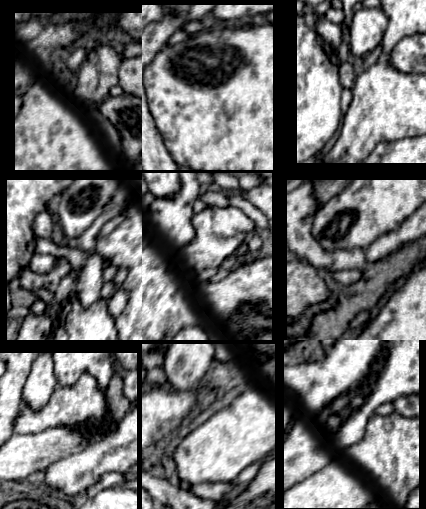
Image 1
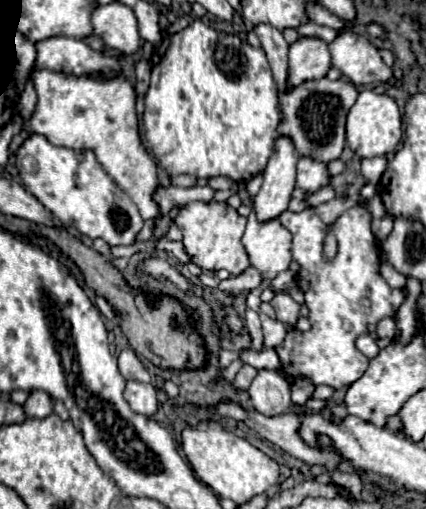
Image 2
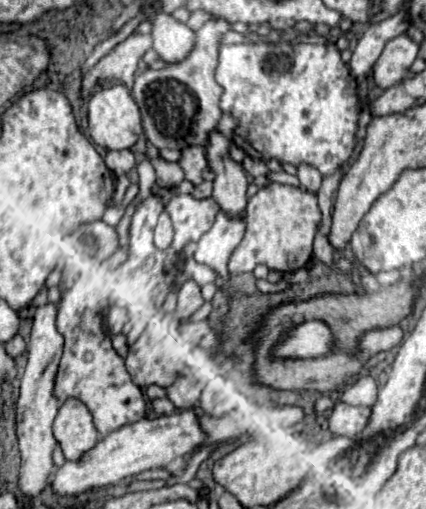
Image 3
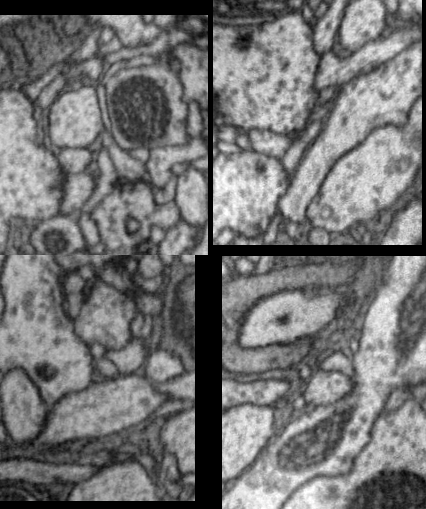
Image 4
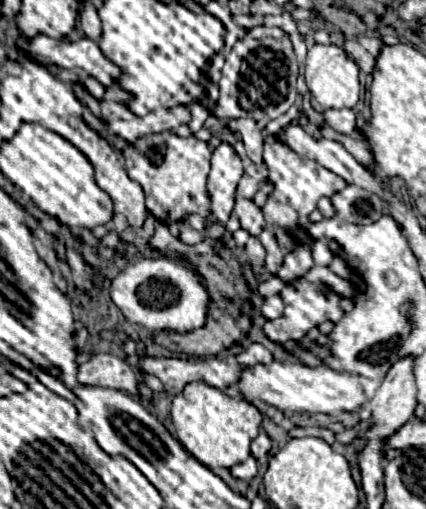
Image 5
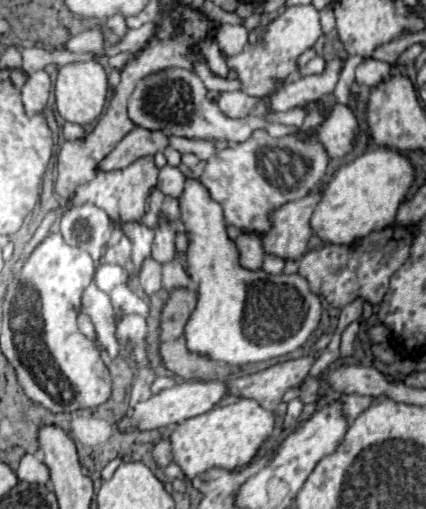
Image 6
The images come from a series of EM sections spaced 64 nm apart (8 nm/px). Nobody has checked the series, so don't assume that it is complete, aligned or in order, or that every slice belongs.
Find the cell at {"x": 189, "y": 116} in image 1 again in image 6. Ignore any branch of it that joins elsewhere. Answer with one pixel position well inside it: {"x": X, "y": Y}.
{"x": 261, "y": 67}

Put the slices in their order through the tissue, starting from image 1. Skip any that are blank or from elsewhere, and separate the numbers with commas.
1, 2, 3, 4, 5, 6

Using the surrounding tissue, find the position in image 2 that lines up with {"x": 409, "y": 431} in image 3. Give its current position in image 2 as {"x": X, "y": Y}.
{"x": 77, "y": 403}

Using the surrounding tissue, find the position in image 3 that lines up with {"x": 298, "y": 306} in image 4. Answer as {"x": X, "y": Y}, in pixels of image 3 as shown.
{"x": 328, "y": 332}

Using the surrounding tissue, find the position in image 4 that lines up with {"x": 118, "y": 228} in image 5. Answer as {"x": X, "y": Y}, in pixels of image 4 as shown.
{"x": 300, "y": 237}

